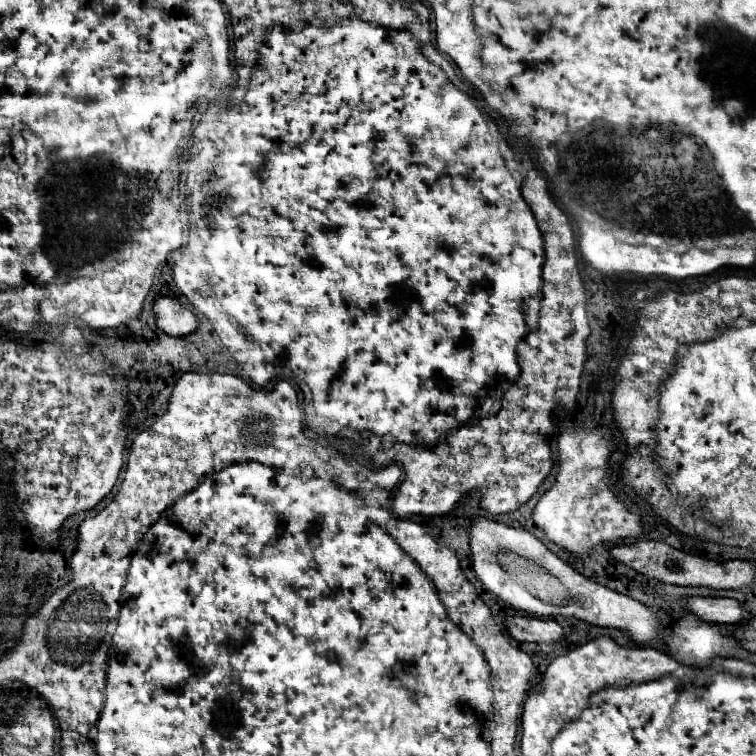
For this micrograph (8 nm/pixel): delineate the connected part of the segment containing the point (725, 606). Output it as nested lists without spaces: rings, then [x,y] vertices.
[[[688,598],[686,606],[710,624],[736,624],[744,616],[744,608],[734,598]]]

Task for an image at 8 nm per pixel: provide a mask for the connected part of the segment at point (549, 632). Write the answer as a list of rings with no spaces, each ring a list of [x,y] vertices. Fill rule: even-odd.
[[[512,616],[505,621],[506,630],[518,642],[538,642],[554,644],[562,640],[564,630],[556,620],[532,618],[532,616]]]

